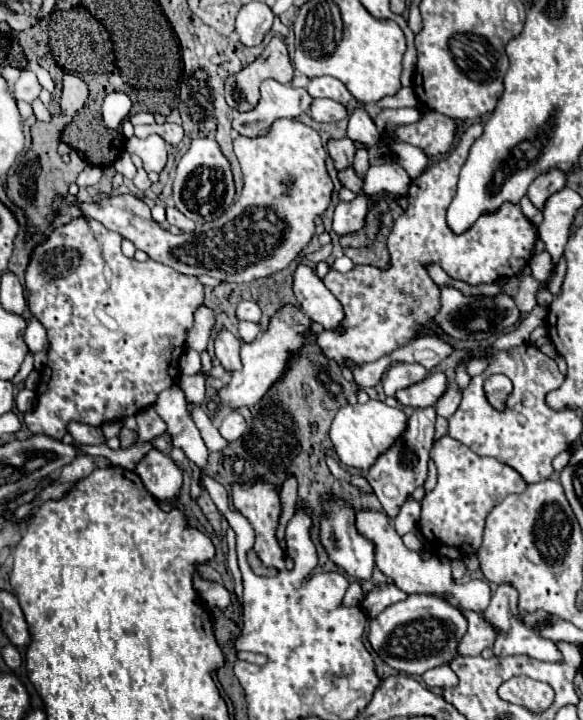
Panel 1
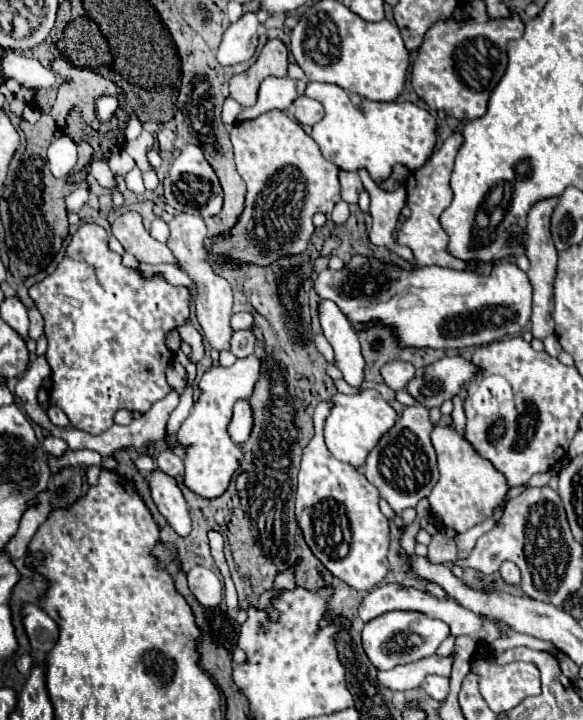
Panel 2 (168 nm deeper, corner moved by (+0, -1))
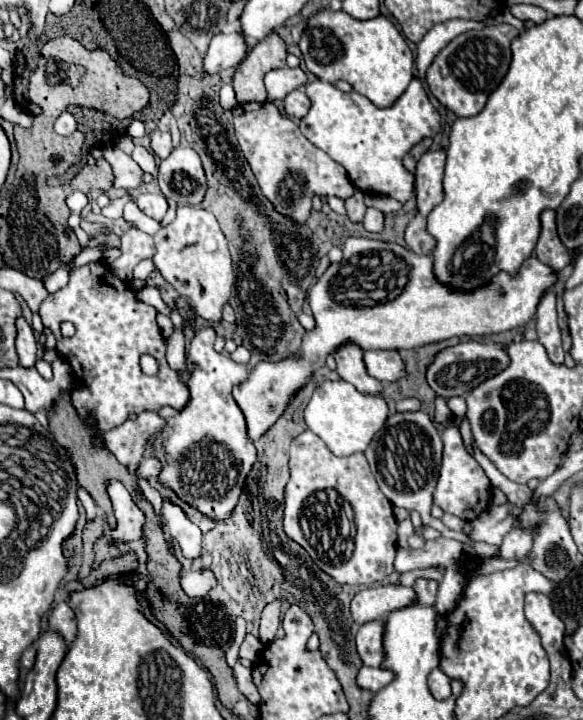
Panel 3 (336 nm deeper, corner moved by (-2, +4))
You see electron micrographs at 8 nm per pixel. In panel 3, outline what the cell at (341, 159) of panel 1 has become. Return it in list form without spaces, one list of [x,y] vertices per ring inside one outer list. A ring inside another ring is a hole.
[[[355,189],[355,193],[345,199],[345,207],[347,207],[347,215],[351,221],[363,221],[363,215],[365,215],[365,193],[361,189]]]

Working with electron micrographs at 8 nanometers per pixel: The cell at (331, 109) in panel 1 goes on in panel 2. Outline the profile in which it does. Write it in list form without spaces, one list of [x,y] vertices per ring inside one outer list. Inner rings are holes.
[[[299,96],[293,102],[293,116],[301,126],[313,126],[323,118],[323,106],[317,100]]]

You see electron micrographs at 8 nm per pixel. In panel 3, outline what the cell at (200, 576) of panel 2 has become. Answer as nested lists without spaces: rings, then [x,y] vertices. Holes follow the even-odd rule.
[[[199,569],[181,577],[181,587],[189,597],[205,597],[217,585],[211,569]]]

